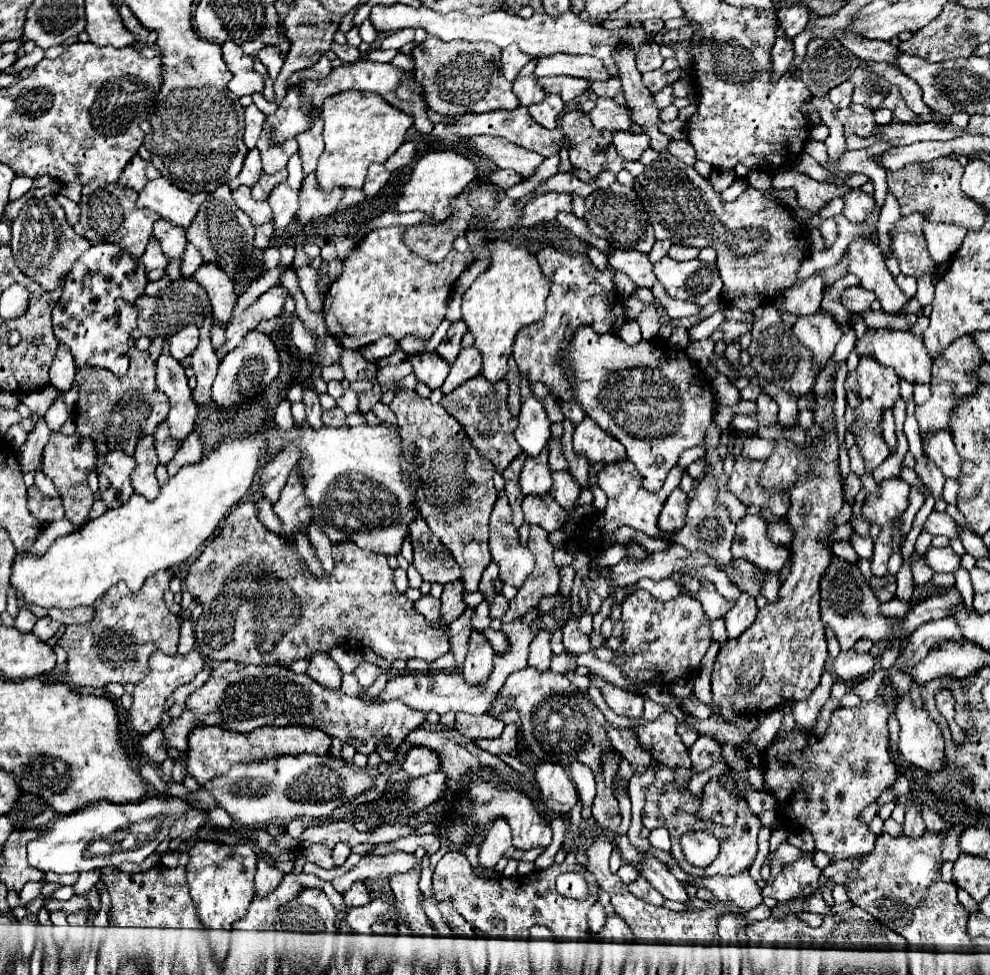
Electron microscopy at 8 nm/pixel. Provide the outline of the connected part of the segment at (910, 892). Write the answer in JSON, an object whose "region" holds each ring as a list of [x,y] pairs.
{"region":[[[948,821],[948,829],[938,833],[926,831],[916,839],[906,835],[890,837],[888,833],[878,835],[874,851],[864,857],[862,867],[848,881],[850,901],[900,933],[914,949],[972,951],[962,947],[974,947],[966,929],[970,913],[956,899],[958,887],[940,879],[942,841],[950,829],[954,829],[952,821]]]}

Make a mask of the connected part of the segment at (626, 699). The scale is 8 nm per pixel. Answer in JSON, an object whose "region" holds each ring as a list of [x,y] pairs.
{"region":[[[592,675],[596,681],[596,687],[602,691],[608,707],[618,713],[618,715],[626,715],[626,717],[642,717],[642,709],[644,709],[644,695],[636,693],[636,691],[626,691],[620,687],[614,687],[612,683],[606,683],[604,679],[600,679],[598,675]]]}

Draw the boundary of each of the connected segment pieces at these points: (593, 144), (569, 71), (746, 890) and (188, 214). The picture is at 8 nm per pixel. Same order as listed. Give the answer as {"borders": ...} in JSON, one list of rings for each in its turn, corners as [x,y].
{"borders":[[[[580,109],[560,119],[560,131],[564,131],[570,145],[572,165],[576,169],[586,169],[592,177],[600,175],[606,163],[606,147],[612,143],[612,133],[596,129],[588,113]]],[[[550,55],[550,57],[538,57],[536,59],[536,69],[534,69],[536,77],[550,77],[550,75],[568,75],[568,77],[580,77],[580,79],[588,79],[588,81],[596,81],[596,79],[608,79],[608,71],[602,65],[602,61],[598,61],[596,57],[588,57],[588,55]]],[[[749,871],[732,877],[704,877],[696,883],[696,887],[706,887],[714,893],[718,901],[732,901],[736,907],[750,911],[762,903],[762,889],[750,877]]],[[[158,177],[148,181],[148,185],[140,191],[136,207],[148,207],[156,211],[160,217],[168,219],[172,225],[188,227],[200,207],[200,201],[206,199],[206,193],[188,193],[180,191],[180,187],[172,185],[172,181]]]]}

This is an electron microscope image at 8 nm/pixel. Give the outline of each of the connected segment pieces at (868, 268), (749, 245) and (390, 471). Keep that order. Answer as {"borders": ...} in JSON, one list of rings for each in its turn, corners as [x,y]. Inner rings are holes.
{"borders":[[[[860,235],[848,245],[846,257],[848,257],[848,273],[854,273],[860,279],[860,287],[872,289],[876,293],[886,313],[898,313],[904,307],[908,299],[904,297],[892,273],[884,265],[882,251],[876,243]]],[[[618,49],[614,53],[614,61],[620,69],[620,81],[626,105],[632,111],[632,121],[634,125],[646,129],[650,147],[658,153],[658,159],[652,165],[646,165],[634,185],[644,209],[650,215],[656,239],[670,239],[672,243],[690,247],[714,247],[718,253],[718,271],[724,281],[722,297],[740,311],[754,311],[778,291],[792,287],[796,283],[796,271],[808,253],[800,221],[770,195],[772,189],[758,191],[748,187],[736,201],[722,201],[720,193],[716,193],[706,177],[700,177],[694,167],[668,153],[670,137],[658,129],[660,109],[654,105],[650,91],[640,81],[632,49]]],[[[382,423],[378,427],[362,425],[362,427],[342,427],[342,429],[330,429],[322,427],[318,431],[312,431],[310,427],[292,429],[284,435],[286,447],[292,439],[300,439],[300,463],[302,463],[302,475],[306,485],[306,497],[314,505],[314,521],[320,523],[330,537],[332,543],[342,543],[346,539],[358,541],[358,545],[364,549],[376,549],[384,555],[396,555],[402,547],[402,541],[408,533],[408,523],[414,519],[414,509],[410,507],[414,503],[414,491],[410,487],[412,475],[400,473],[400,461],[402,461],[402,443],[398,431],[390,423]]]]}

